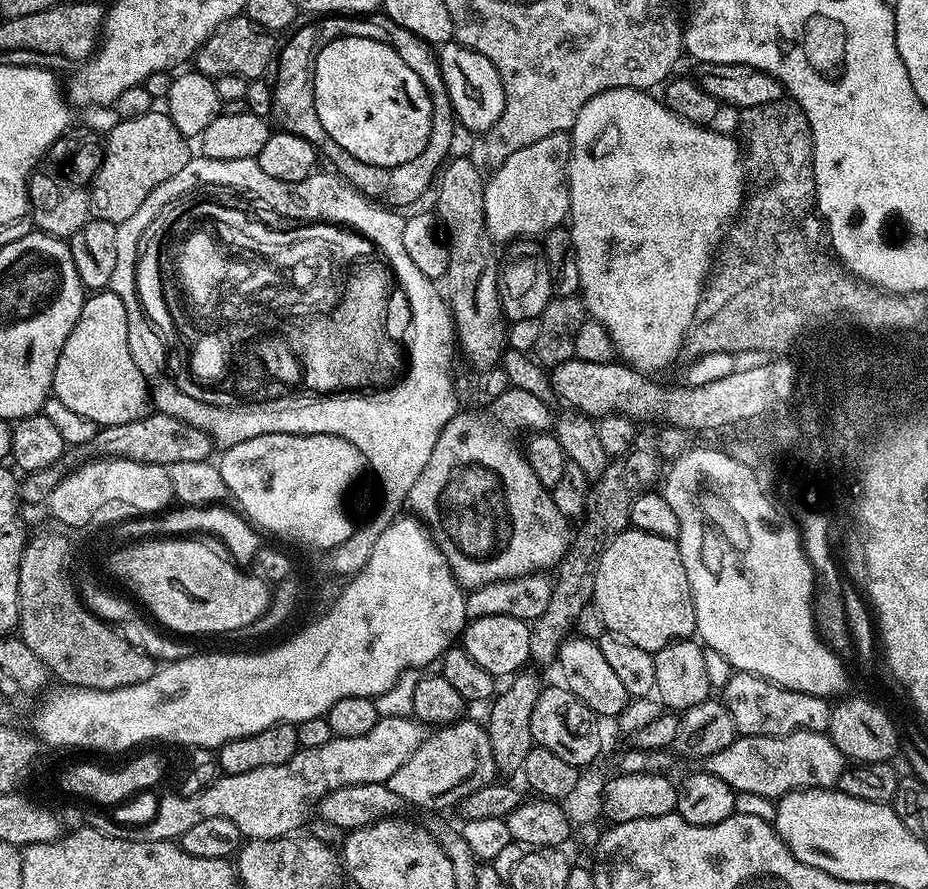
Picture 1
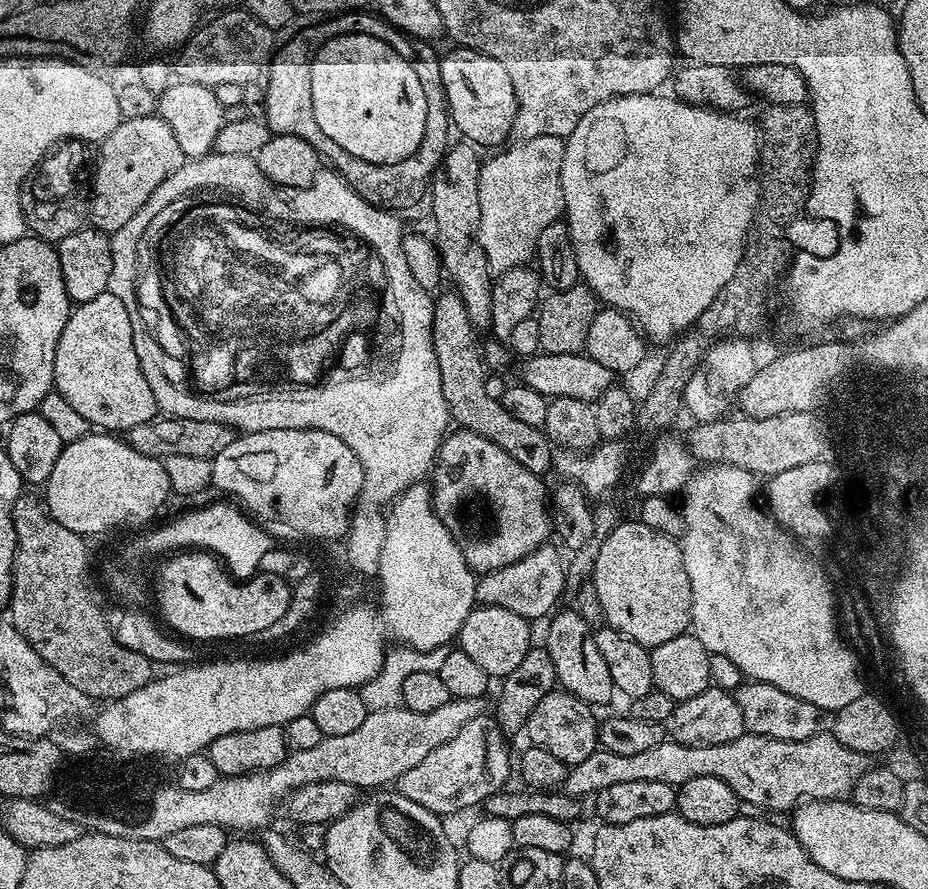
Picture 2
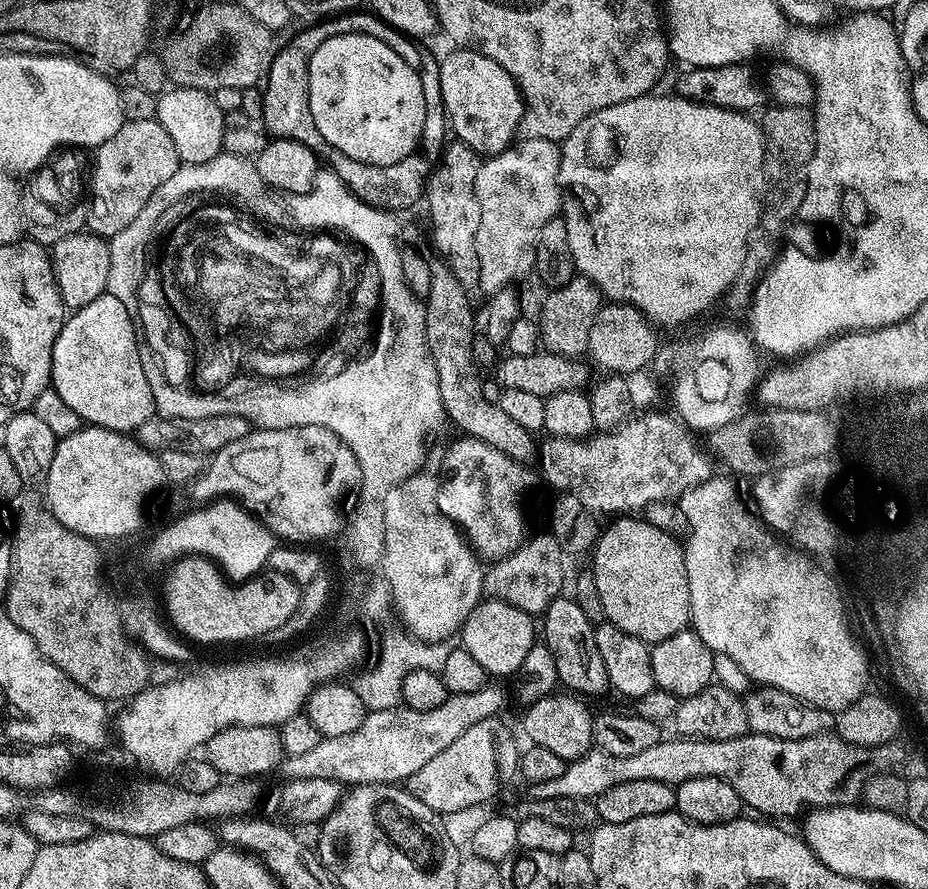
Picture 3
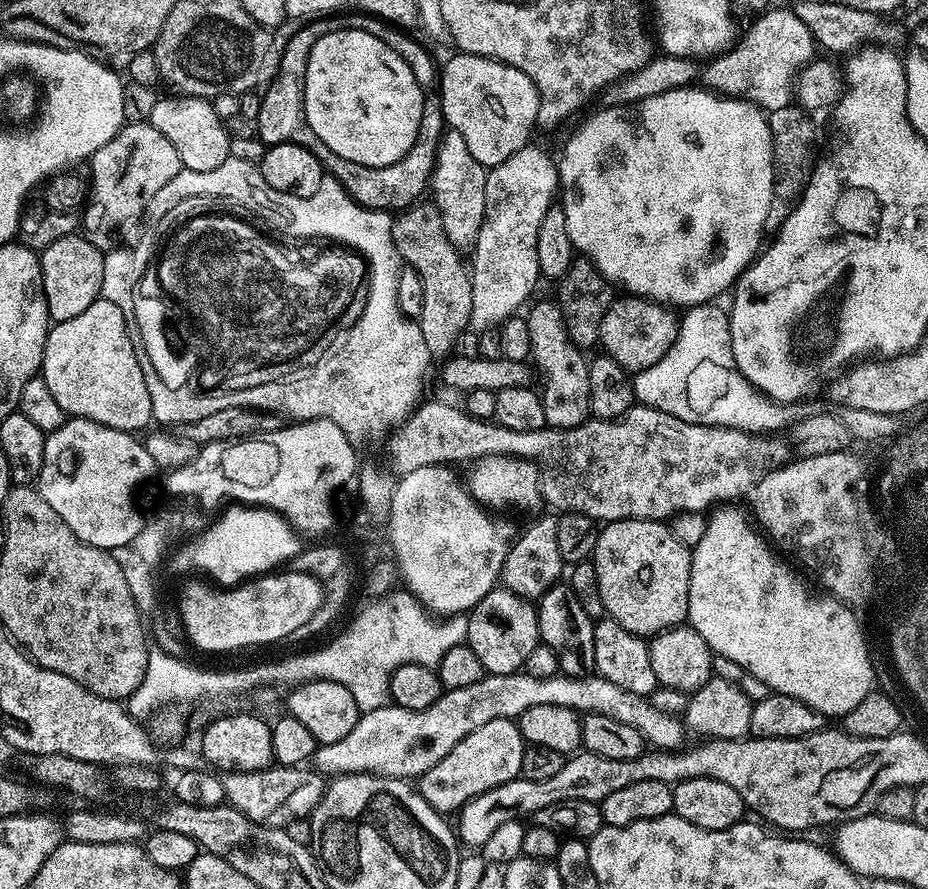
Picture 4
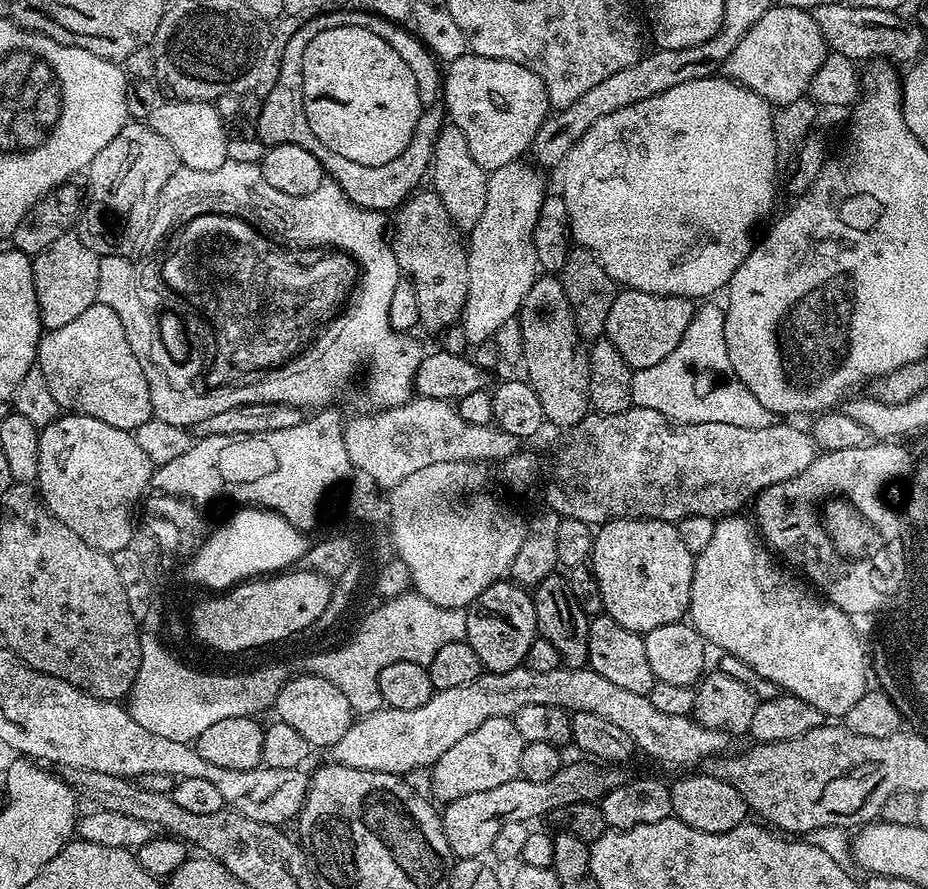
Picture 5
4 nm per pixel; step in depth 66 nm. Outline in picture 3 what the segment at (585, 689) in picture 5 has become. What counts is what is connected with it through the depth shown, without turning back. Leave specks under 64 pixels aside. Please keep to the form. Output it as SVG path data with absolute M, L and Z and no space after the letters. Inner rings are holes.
M489 682L482 690L474 690L470 694L449 695L442 706L435 710L410 710L403 706L368 712L362 726L354 730L354 734L338 734L338 738L323 737L318 746L314 746L299 758L287 757L282 765L285 777L298 778L330 778L337 780L342 786L357 784L396 784L407 781L414 770L426 766L430 758L442 754L454 738L458 738L470 726L477 722L491 720L501 715L504 708L504 692L499 683Z

